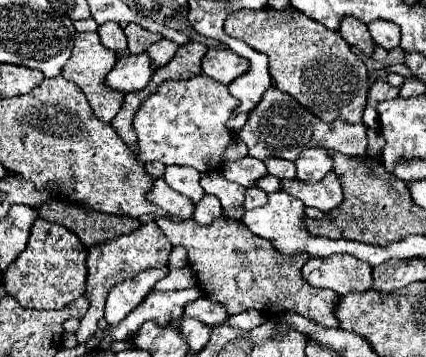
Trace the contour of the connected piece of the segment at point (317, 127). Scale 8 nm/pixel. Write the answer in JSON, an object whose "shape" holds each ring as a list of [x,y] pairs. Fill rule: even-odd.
{"shape":[[[274,85],[268,87],[268,91],[262,95],[260,103],[250,111],[250,117],[246,125],[240,129],[238,137],[246,143],[248,155],[254,159],[268,159],[268,157],[280,157],[288,161],[296,161],[298,155],[310,147],[324,147],[334,149],[342,155],[350,157],[366,157],[366,125],[364,123],[346,123],[342,119],[336,119],[332,123],[320,121],[316,115],[312,115],[306,107],[302,107],[292,95],[282,93]]]}

